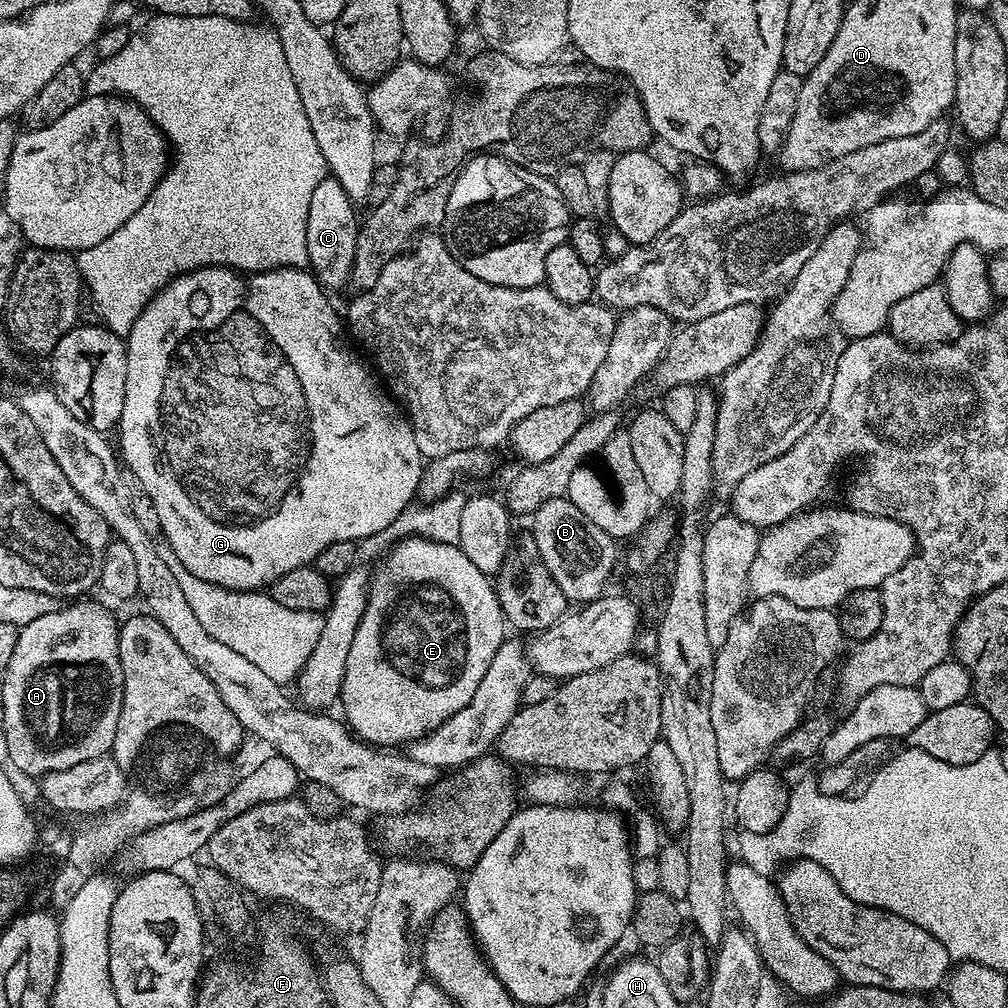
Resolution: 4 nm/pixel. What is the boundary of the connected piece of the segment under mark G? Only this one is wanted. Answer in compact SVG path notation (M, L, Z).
M200 268L197 272L188 272L168 283L142 310L138 322L134 322L132 333L126 338L128 349L126 402L122 402L122 418L118 425L118 433L120 432L118 452L127 471L132 472L134 478L138 478L138 482L142 482L154 510L158 510L158 522L163 539L173 548L174 553L178 554L179 561L190 570L191 574L197 578L202 578L204 582L216 583L218 586L230 589L230 591L238 592L255 592L267 589L278 578L282 578L282 574L290 574L290 570L298 570L311 565L318 558L318 554L322 554L322 550L326 550L326 546L330 546L334 542L346 542L347 540L363 542L367 536L377 535L379 537L386 530L386 526L390 526L390 522L397 520L417 499L426 461L424 455L418 450L418 442L414 442L412 424L402 411L401 405L386 391L385 385L378 379L377 373L369 365L368 369L360 361L361 353L355 347L352 349L344 341L344 336L346 337L345 325L342 323L341 317L340 320L336 317L336 312L332 309L328 296L329 293L320 287L320 283L311 271L303 268L275 268L269 272L254 272L245 276L230 268Z

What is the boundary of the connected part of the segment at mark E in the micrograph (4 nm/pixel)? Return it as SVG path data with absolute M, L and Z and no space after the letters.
M404 538L397 544L400 545L389 554L384 569L377 576L375 573L371 577L366 614L362 616L362 622L358 624L358 634L354 634L354 643L350 646L350 654L346 658L346 674L339 699L339 703L344 704L345 717L343 716L343 719L347 727L359 739L373 746L400 746L396 744L407 746L414 740L428 736L438 726L442 726L442 722L458 714L458 710L462 710L466 702L474 698L474 690L478 690L478 682L482 682L486 670L490 670L490 662L494 654L498 654L498 646L502 646L502 642L506 639L504 611L496 596L493 581L486 574L482 574L482 570L478 570L478 566L474 566L474 562L466 558L466 554L462 554L459 546L419 538Z

